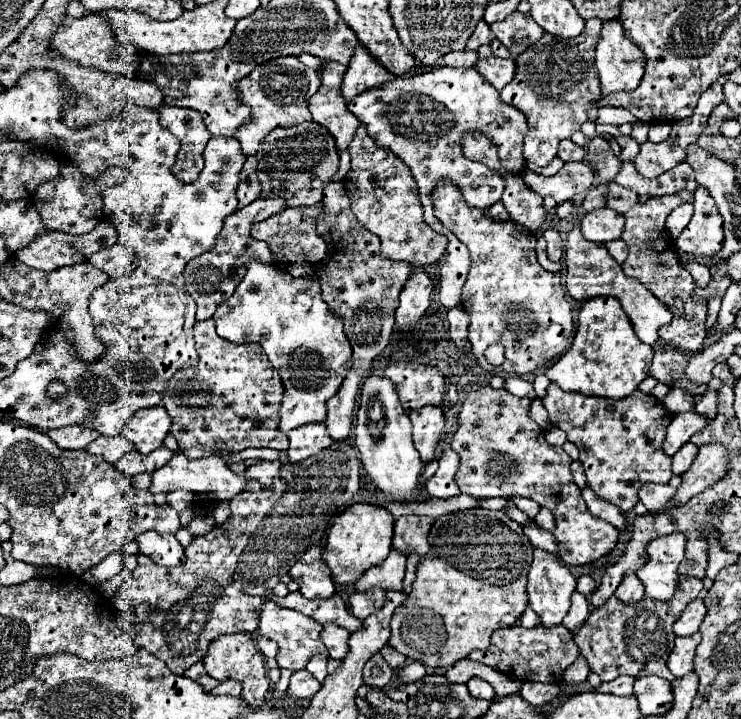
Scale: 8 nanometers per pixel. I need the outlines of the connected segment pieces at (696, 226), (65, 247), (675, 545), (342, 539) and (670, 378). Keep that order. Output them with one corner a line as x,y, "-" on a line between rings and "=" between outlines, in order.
698,186
694,194
694,216
676,240
676,248
694,256
716,258
724,242
722,216
708,190
=
102,220
96,224
96,228
84,236
68,236
68,234
60,234
56,230
44,230
44,234
36,236
26,248
18,250
16,252
16,258
30,266
30,268
38,268
38,270
58,270
62,266
72,266
72,264
78,264
78,262
86,262
94,252
102,250
102,248
108,248
112,244
116,244
118,238
116,238
116,228
=
670,534
658,538
658,544
648,544
646,564
636,572
646,588
646,596
654,600
668,600
676,590
678,564
684,558
686,536
=
354,504
346,508
340,516
336,516
326,538
326,548
322,552
322,558
332,572
334,584
350,586
370,566
382,564
392,550
392,526
394,516
386,508
372,504
=
658,346
654,348
654,360
650,366
650,376
658,382
674,388
680,386
692,394
706,394
708,384
696,386
684,378
684,370
688,364
688,356
684,352
678,352
674,346

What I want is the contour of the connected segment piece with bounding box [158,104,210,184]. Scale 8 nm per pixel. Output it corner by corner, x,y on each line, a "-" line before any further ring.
160,106
160,124
168,128
182,144
176,164
172,166
172,174
184,182
190,184
198,178
198,174
204,168
202,152
206,142
210,140
208,128
204,126
204,120
196,110
188,108
176,108
176,106

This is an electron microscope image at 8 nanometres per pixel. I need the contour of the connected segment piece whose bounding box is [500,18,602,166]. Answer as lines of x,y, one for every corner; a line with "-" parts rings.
598,18
586,20
580,36
560,40
544,32
540,42
534,42
524,54
516,58
516,74
508,86
502,88
504,104
518,108
528,120
528,134
524,138
524,158
536,166
546,166
556,156
558,144
570,138
588,120
588,108
602,98
600,80
594,68
594,48
600,40
602,22

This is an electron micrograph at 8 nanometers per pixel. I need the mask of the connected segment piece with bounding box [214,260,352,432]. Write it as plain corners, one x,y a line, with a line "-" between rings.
252,260
246,266
246,276
238,284
236,292
218,306
216,314
216,332
218,336
226,338
234,344
246,344
246,342
258,342
262,350
266,352
270,364
280,372
284,382
284,400
280,408
280,430
290,432
298,426
312,424
312,422
324,422
326,420
326,402
338,392
340,384
344,382
348,370
350,370
350,358
352,348
348,338
342,330
342,320
328,310
324,300
320,298
320,282
318,278
292,278
290,274
282,272
278,266
270,262

